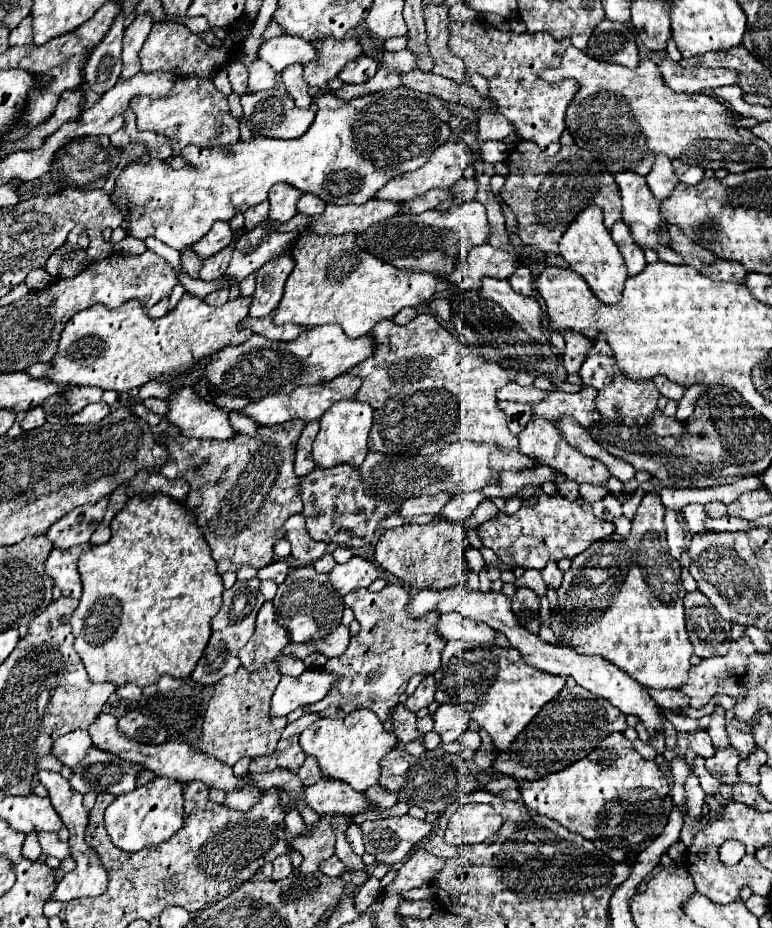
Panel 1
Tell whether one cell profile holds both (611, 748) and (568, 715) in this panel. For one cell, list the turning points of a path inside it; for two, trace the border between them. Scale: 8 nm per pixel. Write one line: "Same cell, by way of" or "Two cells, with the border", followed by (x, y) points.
Two cells, with the border (522, 780), (538, 780), (547, 774), (569, 768), (570, 765), (582, 760), (588, 753), (597, 749), (601, 742), (610, 736), (610, 733), (624, 732)

